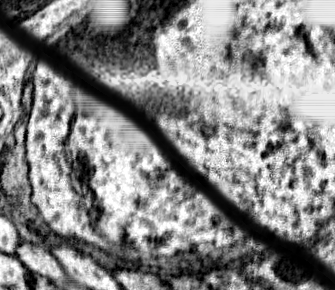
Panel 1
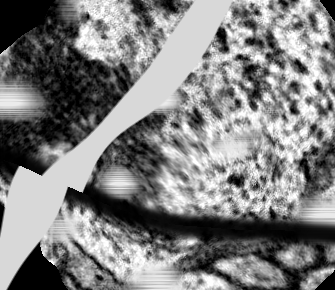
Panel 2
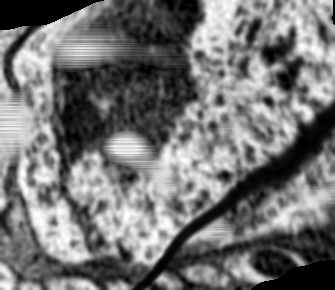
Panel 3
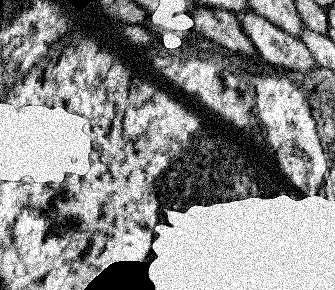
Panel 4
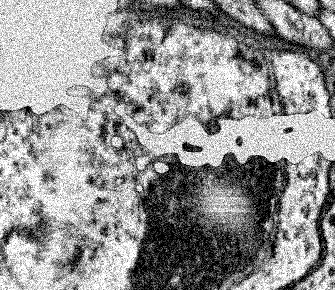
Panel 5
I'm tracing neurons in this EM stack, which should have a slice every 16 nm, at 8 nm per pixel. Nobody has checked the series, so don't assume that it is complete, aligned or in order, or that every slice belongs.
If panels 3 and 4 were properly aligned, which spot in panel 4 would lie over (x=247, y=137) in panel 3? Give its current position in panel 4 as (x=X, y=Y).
(x=107, y=145)

